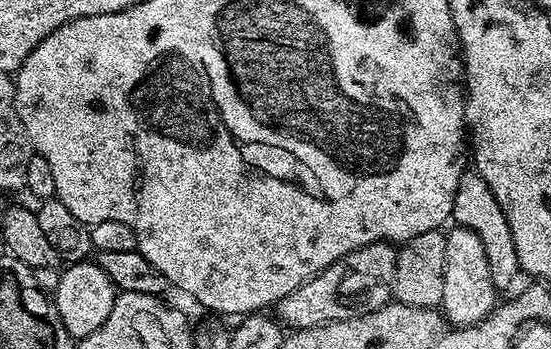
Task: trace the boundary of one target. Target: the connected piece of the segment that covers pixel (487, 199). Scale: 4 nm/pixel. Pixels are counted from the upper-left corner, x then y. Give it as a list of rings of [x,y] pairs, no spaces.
[[[474,169],[464,170],[461,181],[457,185],[457,197],[453,197],[451,219],[456,224],[481,237],[481,245],[485,245],[485,257],[489,261],[489,277],[493,277],[493,285],[497,289],[507,287],[515,278],[521,275],[517,259],[517,245],[513,243],[513,233],[509,229],[509,221],[497,205],[497,197],[485,185],[485,181]]]

